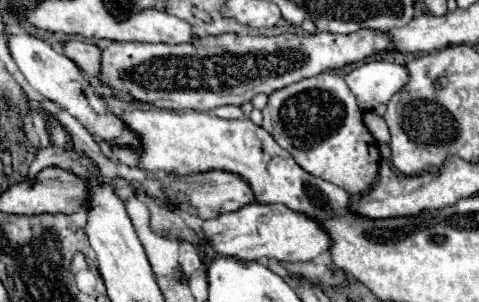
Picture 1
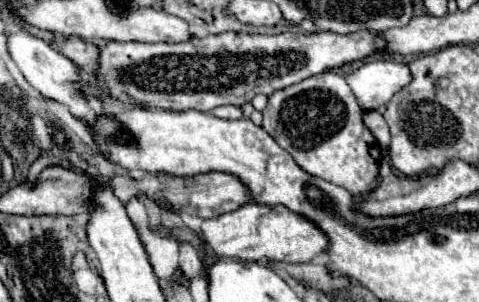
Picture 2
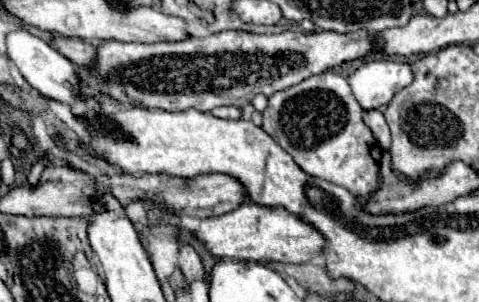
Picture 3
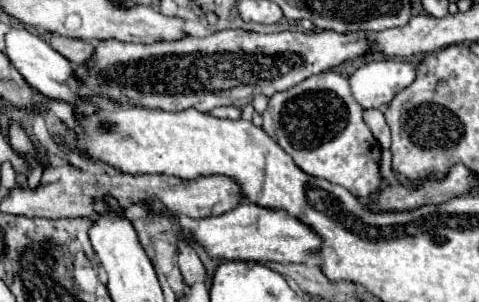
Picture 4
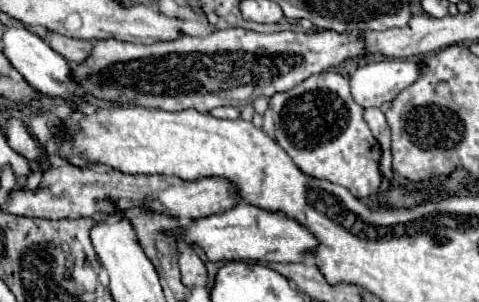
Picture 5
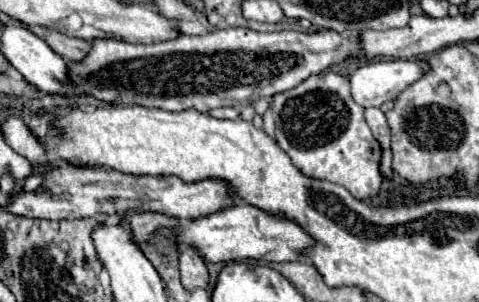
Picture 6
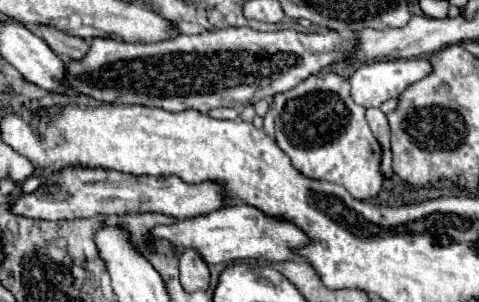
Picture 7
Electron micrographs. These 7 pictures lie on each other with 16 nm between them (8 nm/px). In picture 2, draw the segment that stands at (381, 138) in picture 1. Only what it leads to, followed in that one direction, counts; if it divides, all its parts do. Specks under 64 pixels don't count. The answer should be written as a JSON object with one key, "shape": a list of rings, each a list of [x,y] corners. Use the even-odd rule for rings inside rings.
{"shape":[[[376,110],[364,112],[364,122],[370,128],[370,132],[374,134],[374,138],[380,142],[380,146],[388,146],[390,144],[390,132],[388,132],[388,124],[384,122],[384,116],[378,114]]]}

